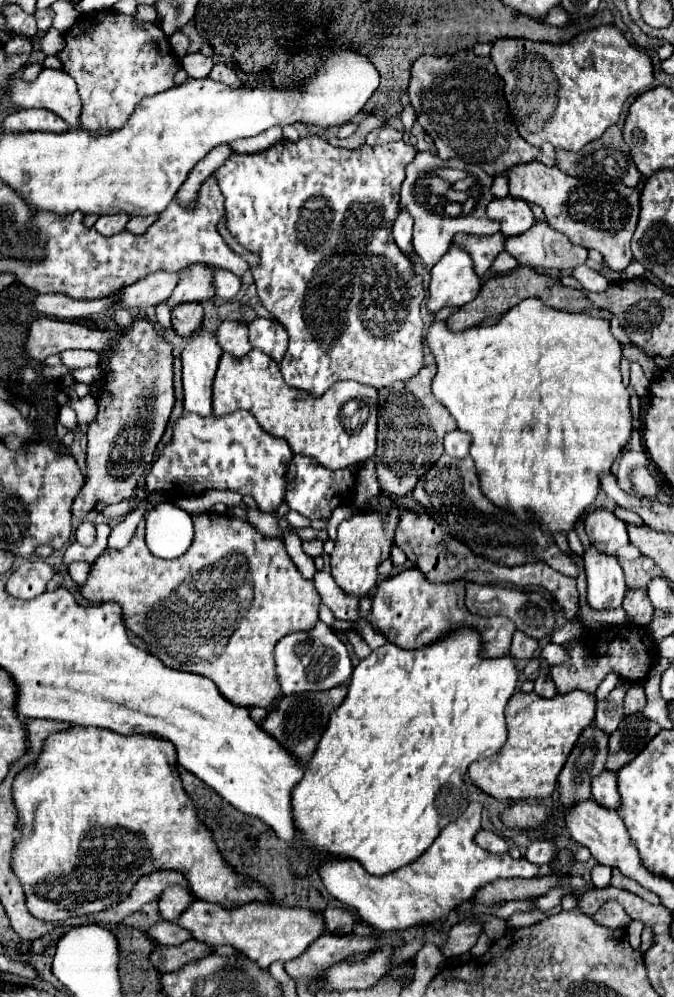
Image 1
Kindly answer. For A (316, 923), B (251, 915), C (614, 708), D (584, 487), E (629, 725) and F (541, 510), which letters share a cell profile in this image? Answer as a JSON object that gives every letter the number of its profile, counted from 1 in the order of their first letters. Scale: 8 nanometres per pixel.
{"A":1,"B":1,"C":2,"D":3,"E":4,"F":3}

